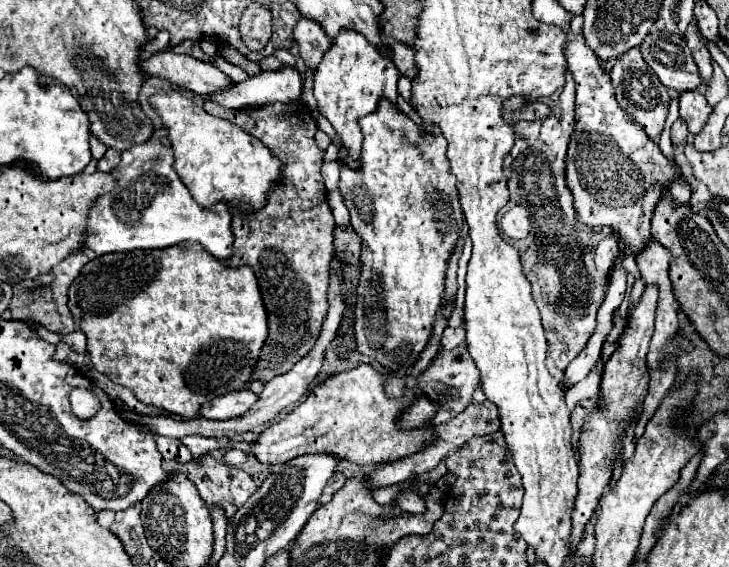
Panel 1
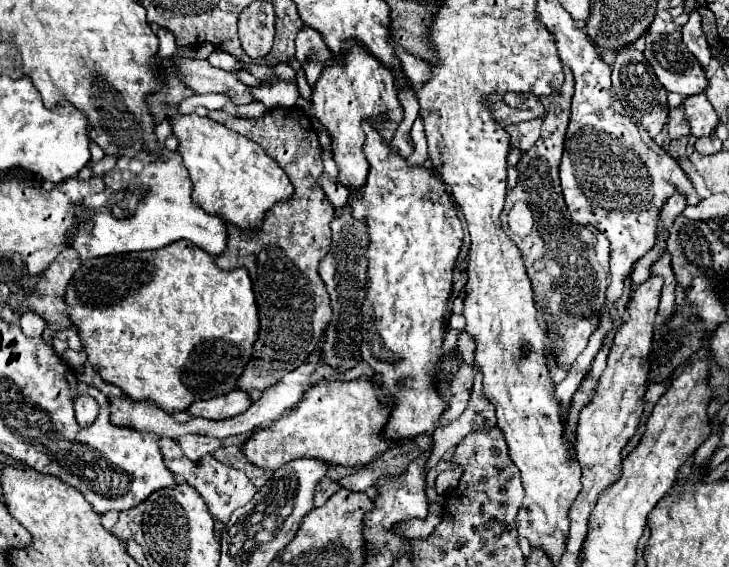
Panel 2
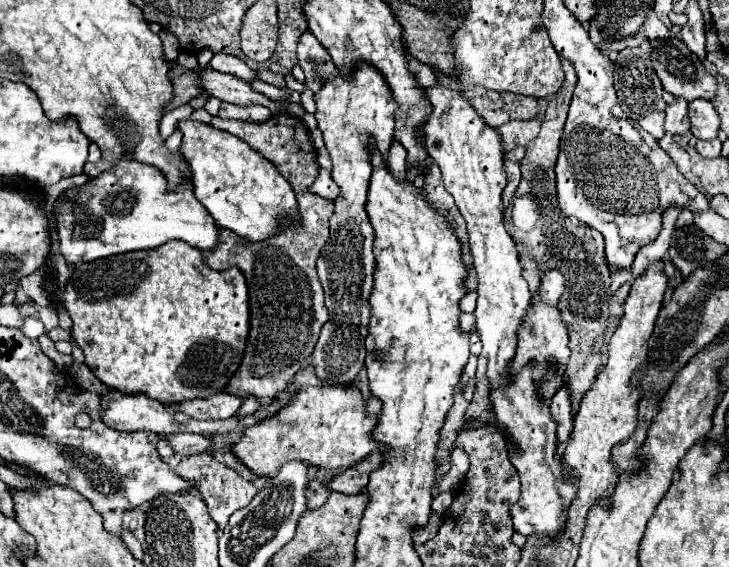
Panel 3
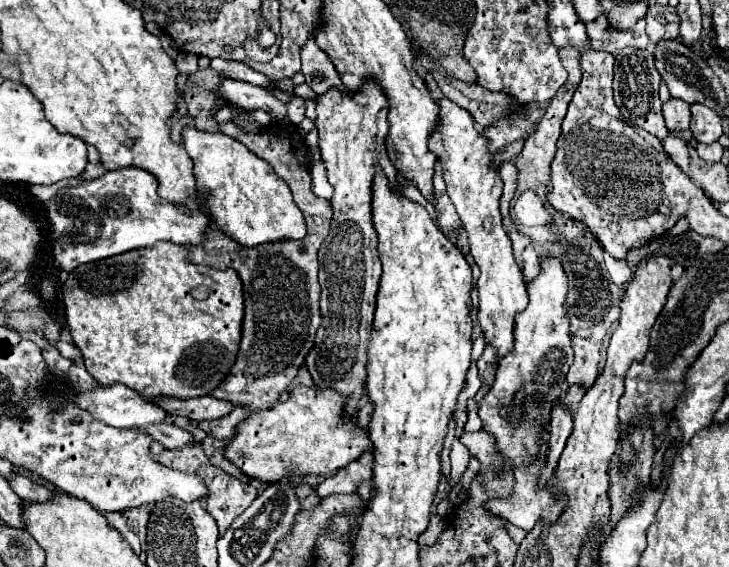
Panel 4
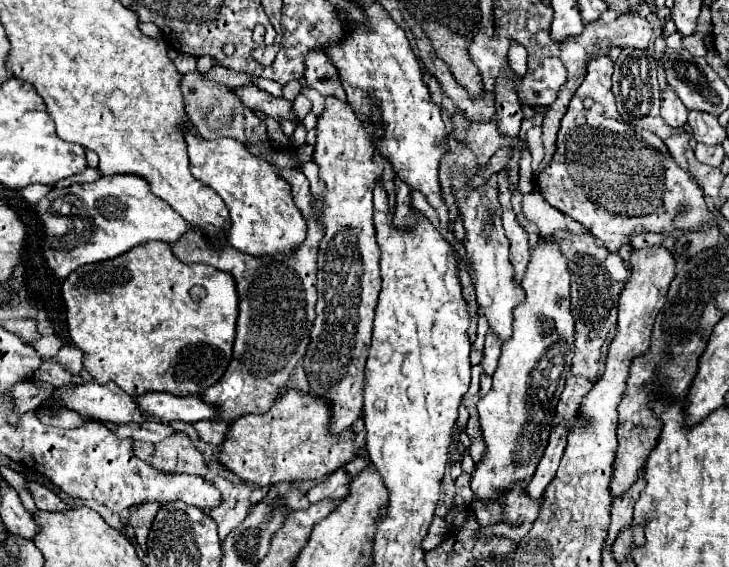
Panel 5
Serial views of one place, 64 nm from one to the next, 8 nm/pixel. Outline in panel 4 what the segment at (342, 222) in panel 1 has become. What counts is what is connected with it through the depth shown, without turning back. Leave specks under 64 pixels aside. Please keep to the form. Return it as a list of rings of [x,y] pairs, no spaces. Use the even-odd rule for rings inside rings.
[[[316,160],[316,162],[312,162],[310,170],[312,170],[312,192],[330,200],[334,194],[334,186],[328,182],[326,168],[322,166],[320,160]]]

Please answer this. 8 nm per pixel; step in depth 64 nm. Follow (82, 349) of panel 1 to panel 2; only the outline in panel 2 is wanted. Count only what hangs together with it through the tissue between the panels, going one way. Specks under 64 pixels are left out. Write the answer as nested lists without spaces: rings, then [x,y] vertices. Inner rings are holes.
[[[74,326],[70,330],[56,331],[54,336],[66,341],[69,346],[72,346],[72,350],[80,350],[82,348],[82,340],[80,340],[80,336],[78,336]]]

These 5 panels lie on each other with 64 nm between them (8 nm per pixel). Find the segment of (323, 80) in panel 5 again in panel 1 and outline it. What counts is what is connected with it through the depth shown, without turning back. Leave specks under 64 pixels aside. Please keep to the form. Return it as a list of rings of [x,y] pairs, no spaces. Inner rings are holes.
[[[302,16],[294,26],[294,38],[300,46],[300,56],[304,58],[304,62],[312,70],[316,70],[320,58],[324,56],[324,50],[328,50],[328,46],[332,44],[324,28],[318,22],[312,22],[312,18]]]

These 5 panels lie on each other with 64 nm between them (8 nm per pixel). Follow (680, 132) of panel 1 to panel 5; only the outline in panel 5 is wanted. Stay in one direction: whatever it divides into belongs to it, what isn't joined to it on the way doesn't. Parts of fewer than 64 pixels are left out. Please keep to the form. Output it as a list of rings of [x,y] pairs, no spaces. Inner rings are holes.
[[[668,88],[662,96],[662,118],[668,126],[682,130],[688,122],[688,108],[680,102],[680,98]]]

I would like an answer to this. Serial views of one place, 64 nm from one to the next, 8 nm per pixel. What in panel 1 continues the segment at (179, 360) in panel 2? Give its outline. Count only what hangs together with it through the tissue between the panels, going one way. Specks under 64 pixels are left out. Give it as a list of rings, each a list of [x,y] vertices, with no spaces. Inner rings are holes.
[[[180,242],[180,246],[170,246],[162,250],[134,250],[134,252],[114,252],[114,254],[96,256],[82,268],[80,276],[72,282],[68,298],[70,298],[68,306],[74,316],[74,322],[82,328],[82,332],[88,338],[88,354],[90,354],[92,366],[98,372],[106,374],[112,382],[130,388],[140,402],[154,404],[158,408],[164,408],[166,412],[180,414],[184,418],[196,418],[204,402],[220,398],[232,390],[248,388],[252,382],[252,374],[256,370],[256,362],[260,358],[262,346],[268,338],[268,312],[262,300],[262,292],[260,292],[254,270],[248,266],[238,266],[238,268],[226,266],[224,262],[208,254],[198,242]]]

